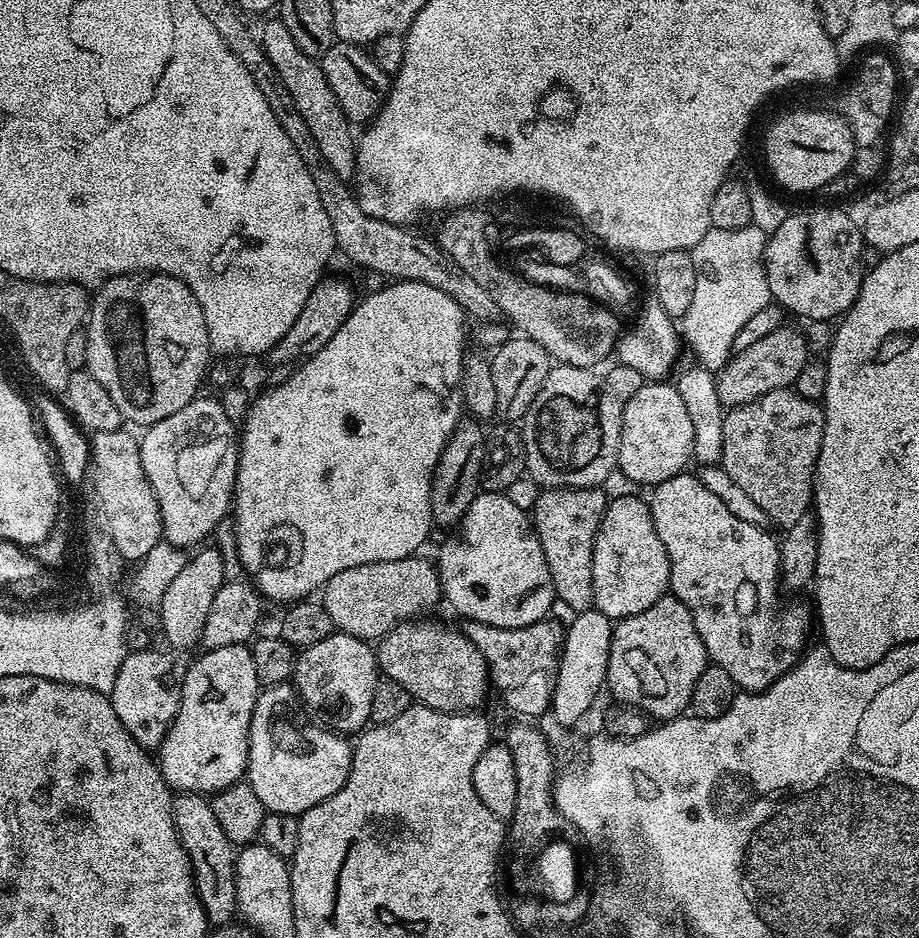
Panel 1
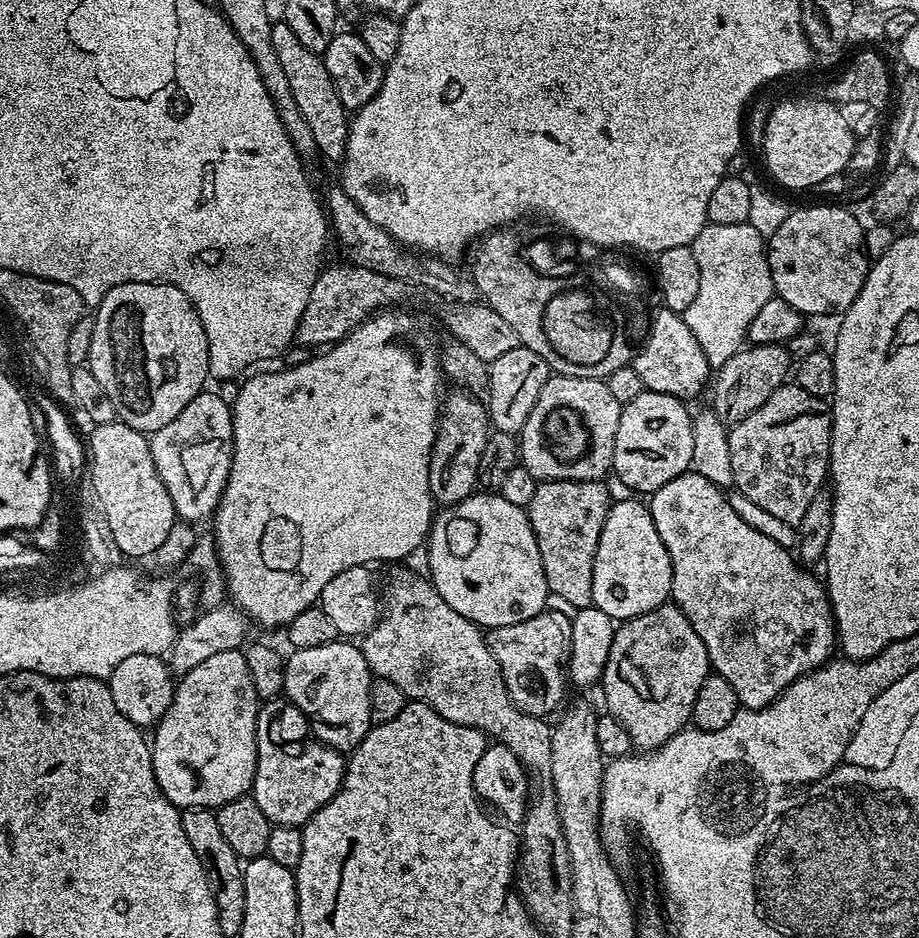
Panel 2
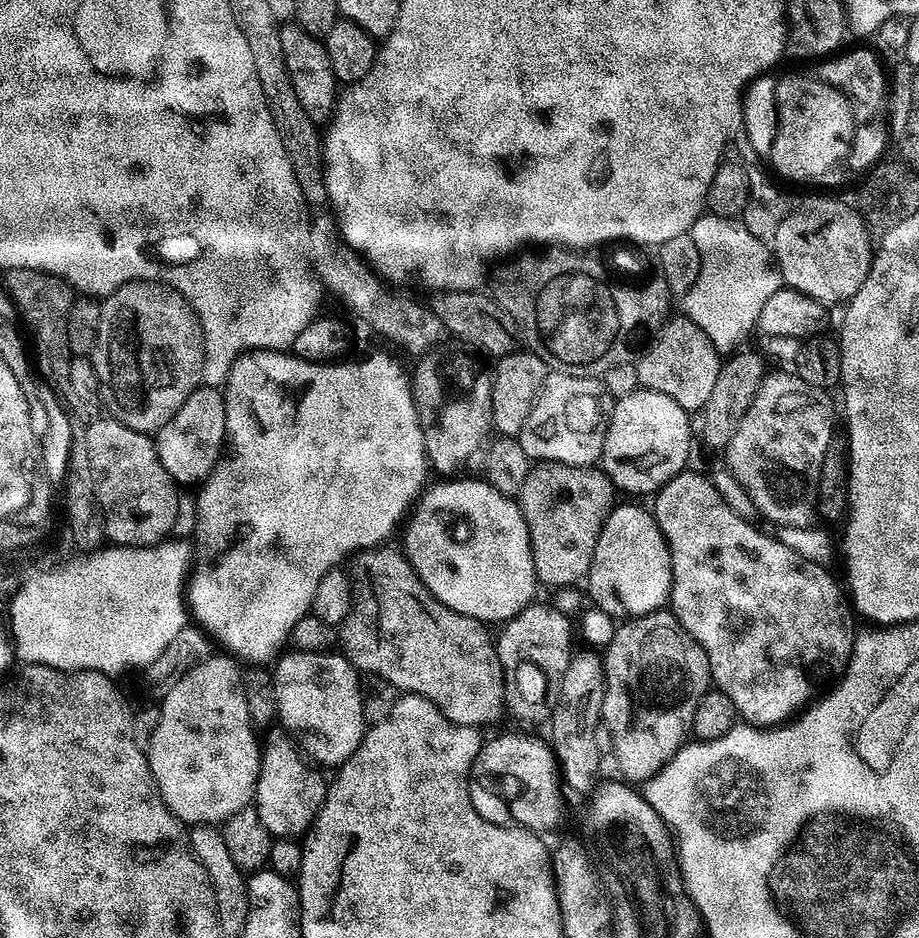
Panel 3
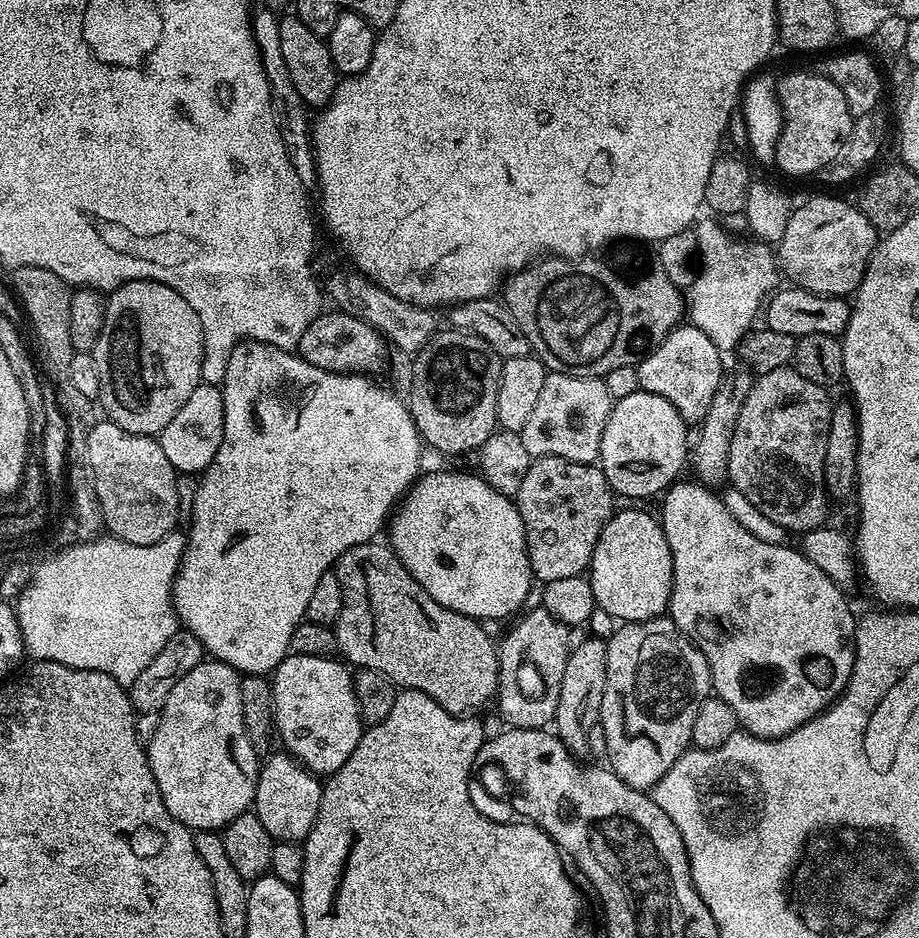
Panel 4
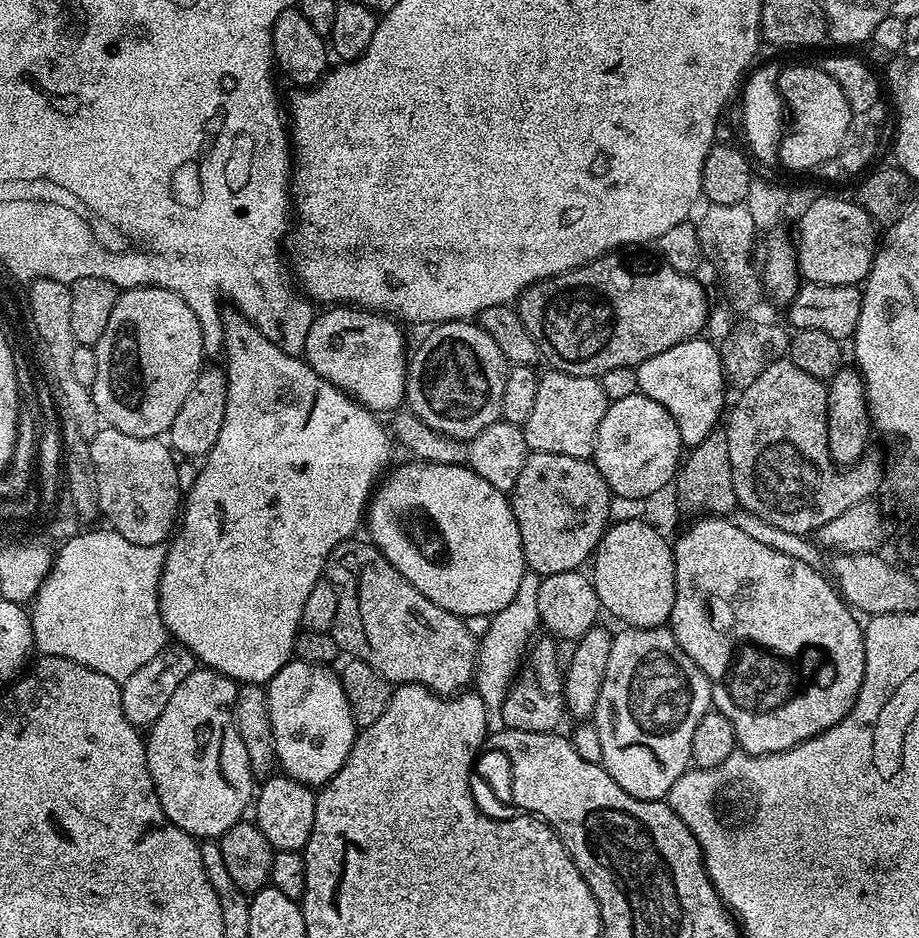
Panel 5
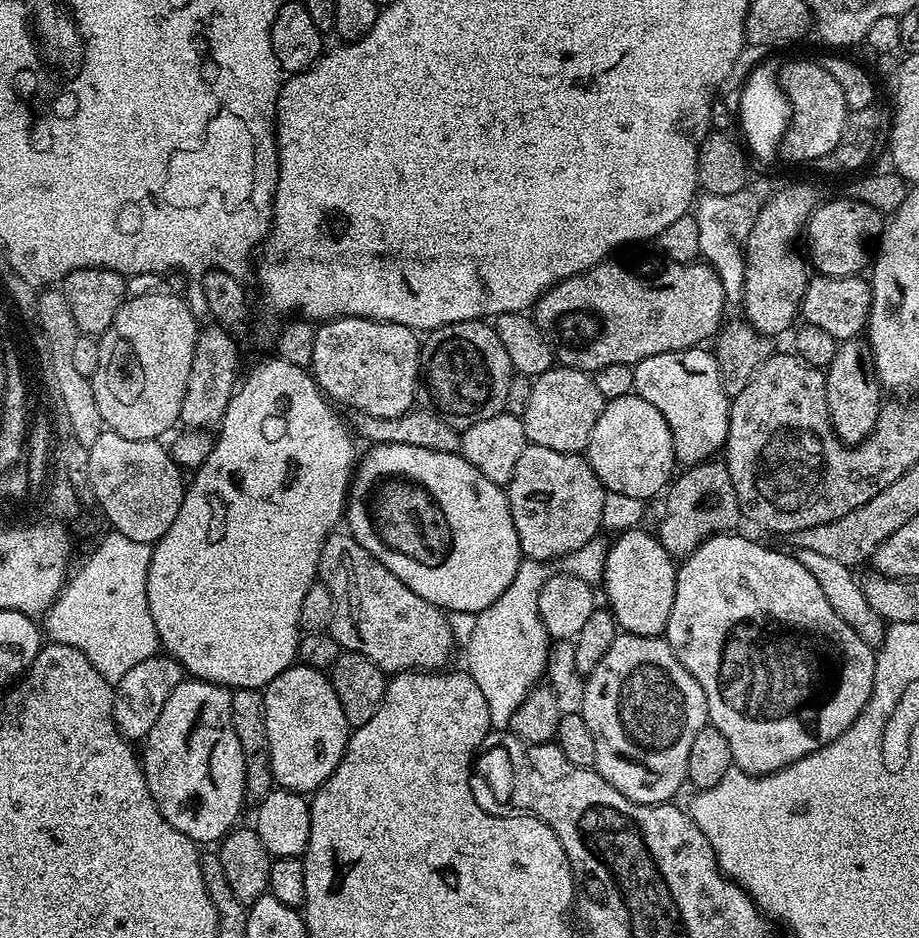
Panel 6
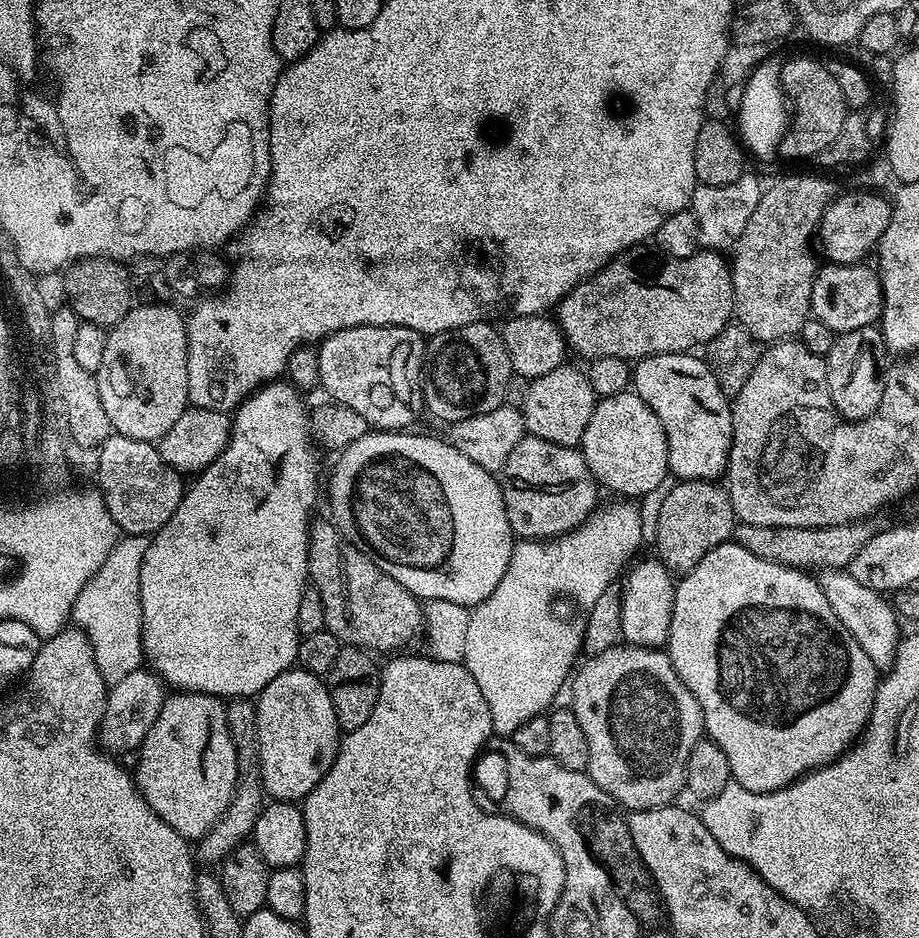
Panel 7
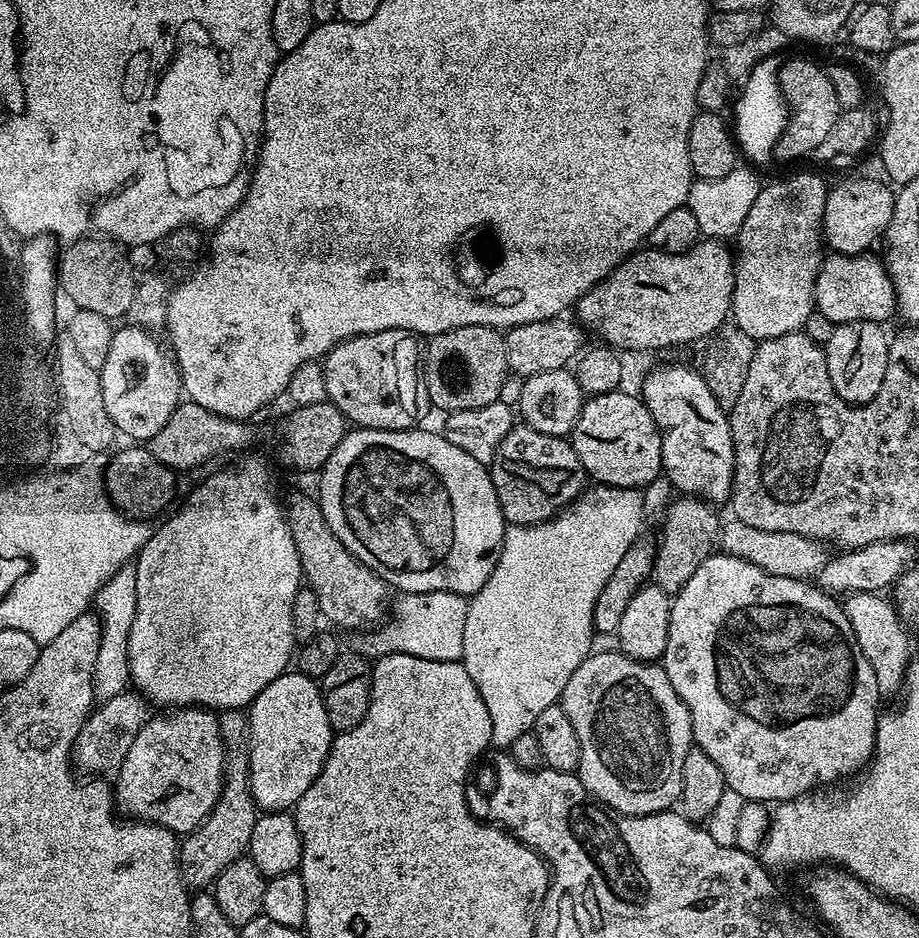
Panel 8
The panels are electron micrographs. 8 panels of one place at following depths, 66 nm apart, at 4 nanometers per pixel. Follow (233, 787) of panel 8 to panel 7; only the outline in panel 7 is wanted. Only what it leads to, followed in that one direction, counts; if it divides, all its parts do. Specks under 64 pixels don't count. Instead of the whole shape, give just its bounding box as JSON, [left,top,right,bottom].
[198,698,266,866]

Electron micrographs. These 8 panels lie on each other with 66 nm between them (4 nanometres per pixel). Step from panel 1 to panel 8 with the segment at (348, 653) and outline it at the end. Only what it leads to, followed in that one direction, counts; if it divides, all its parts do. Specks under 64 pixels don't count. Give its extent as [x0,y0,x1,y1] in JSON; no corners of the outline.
[246,670,334,812]

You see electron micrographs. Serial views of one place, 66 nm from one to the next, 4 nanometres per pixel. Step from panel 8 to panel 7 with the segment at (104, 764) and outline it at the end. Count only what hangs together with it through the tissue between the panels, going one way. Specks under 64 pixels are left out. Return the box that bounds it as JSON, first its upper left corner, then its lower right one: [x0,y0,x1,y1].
[98,670,166,754]

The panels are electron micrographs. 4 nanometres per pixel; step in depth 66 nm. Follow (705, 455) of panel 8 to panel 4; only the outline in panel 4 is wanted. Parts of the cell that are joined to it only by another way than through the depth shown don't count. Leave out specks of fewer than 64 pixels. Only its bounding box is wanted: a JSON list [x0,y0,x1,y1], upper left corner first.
[635,322,722,422]

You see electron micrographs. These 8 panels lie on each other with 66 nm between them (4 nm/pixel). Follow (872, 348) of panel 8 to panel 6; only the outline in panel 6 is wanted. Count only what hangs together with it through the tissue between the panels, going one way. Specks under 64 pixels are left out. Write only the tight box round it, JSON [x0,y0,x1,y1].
[824,339,882,444]

